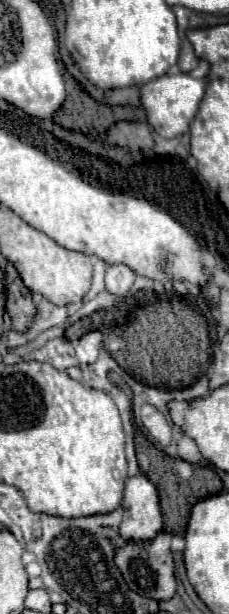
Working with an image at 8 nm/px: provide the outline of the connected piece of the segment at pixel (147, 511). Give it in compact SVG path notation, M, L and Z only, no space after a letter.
M142 474L128 478L124 490L124 518L120 524L120 536L124 542L154 540L160 530L162 514L154 484Z

